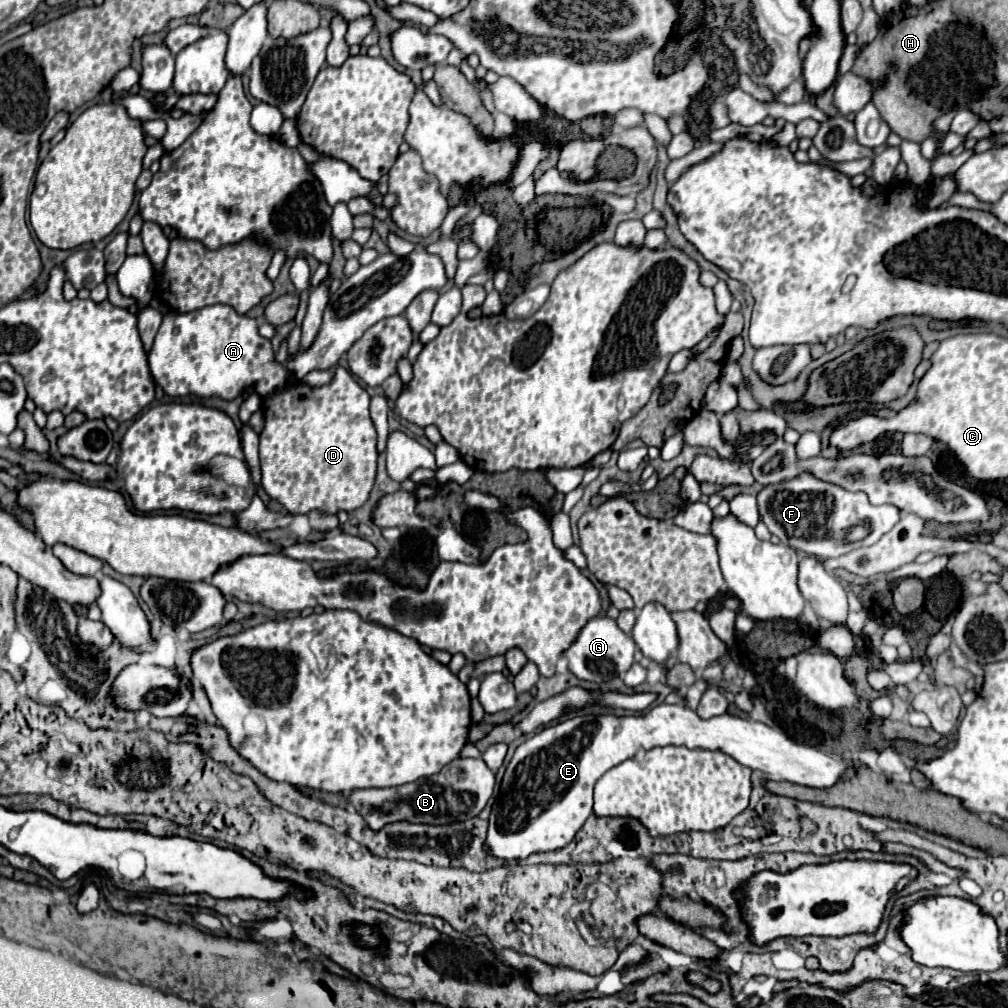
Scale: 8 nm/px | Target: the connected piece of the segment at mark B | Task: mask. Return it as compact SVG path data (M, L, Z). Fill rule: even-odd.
M456 758L442 772L420 778L410 784L392 788L364 788L352 790L348 802L362 816L368 830L378 832L386 824L394 822L414 822L414 824L454 824L464 822L482 812L494 790L494 772L484 766L482 758ZM448 790L452 794L448 794Z

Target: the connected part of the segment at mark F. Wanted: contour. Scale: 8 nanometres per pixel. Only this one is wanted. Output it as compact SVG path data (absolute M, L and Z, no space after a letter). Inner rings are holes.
M804 474L804 478L794 478L792 482L766 486L758 494L758 510L762 522L774 536L780 538L780 542L816 558L834 558L856 548L870 546L890 532L900 520L900 510L896 506L874 506L864 492L848 492L840 486L832 486L830 482L820 482L810 474ZM856 524L868 524L870 532L862 540L848 540L848 534L856 528Z

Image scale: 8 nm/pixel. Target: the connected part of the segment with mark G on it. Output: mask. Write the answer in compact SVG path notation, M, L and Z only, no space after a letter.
M596 616L580 630L576 642L564 652L564 656L568 658L570 672L576 678L600 684L614 676L622 676L632 666L634 652L636 652L636 642L632 640L632 636L624 634L618 628L616 620L612 620L608 616Z

